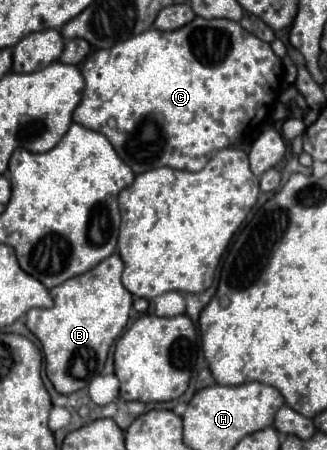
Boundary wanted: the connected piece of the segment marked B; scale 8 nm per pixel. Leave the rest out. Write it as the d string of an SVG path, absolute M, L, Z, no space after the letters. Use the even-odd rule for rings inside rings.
M112 254L94 270L52 288L52 308L32 308L26 314L28 330L42 342L46 376L60 394L72 394L86 388L90 378L96 378L104 370L112 342L128 324L132 294L120 282L122 270L124 262L120 254Z

